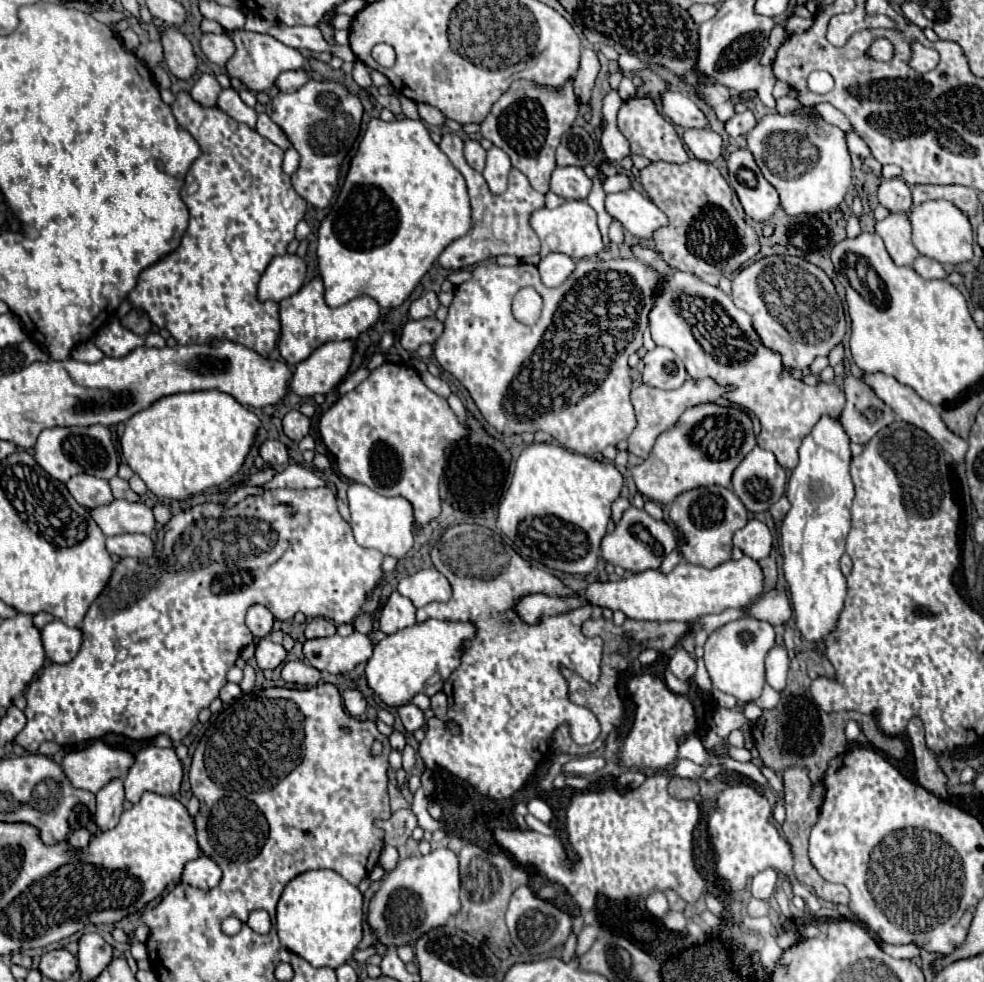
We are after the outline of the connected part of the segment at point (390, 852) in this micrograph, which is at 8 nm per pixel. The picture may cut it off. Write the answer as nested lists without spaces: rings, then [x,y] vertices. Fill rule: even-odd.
[[[384,846],[379,858],[379,863],[386,870],[392,870],[399,859],[399,854],[396,854],[396,850],[392,846]]]

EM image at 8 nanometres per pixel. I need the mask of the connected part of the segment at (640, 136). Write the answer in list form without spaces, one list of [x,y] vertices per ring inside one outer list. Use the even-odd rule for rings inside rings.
[[[650,98],[626,100],[618,112],[618,128],[630,140],[634,154],[642,154],[642,156],[650,158],[652,162],[664,160],[664,162],[682,164],[688,160],[688,154],[682,154],[682,140],[676,136],[674,126],[664,116],[658,116],[656,104]]]

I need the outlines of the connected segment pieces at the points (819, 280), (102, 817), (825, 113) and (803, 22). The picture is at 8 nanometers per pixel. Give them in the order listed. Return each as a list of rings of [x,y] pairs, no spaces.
[[[766,256],[746,266],[732,280],[732,300],[754,318],[762,342],[774,348],[790,370],[804,370],[814,358],[828,356],[846,334],[844,306],[832,280],[822,268],[798,256]]]
[[[122,780],[108,782],[98,794],[96,794],[96,816],[94,822],[98,830],[106,832],[118,824],[118,818],[122,814],[124,804],[124,784]]]
[[[818,104],[816,110],[822,114],[822,118],[824,118],[828,124],[834,124],[834,126],[842,128],[844,132],[854,132],[850,120],[848,120],[840,110],[836,110],[834,106],[830,106],[830,104]]]
[[[794,16],[794,18],[790,18],[788,20],[788,32],[790,34],[796,34],[796,32],[804,32],[804,30],[808,30],[812,26],[812,18],[798,18],[798,16]]]

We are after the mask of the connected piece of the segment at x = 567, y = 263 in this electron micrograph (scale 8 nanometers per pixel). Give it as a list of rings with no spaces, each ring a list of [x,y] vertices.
[[[556,252],[548,254],[538,264],[542,284],[548,288],[560,286],[574,272],[574,268],[576,268],[576,264],[574,264],[574,260],[570,260],[570,256],[562,256]]]

